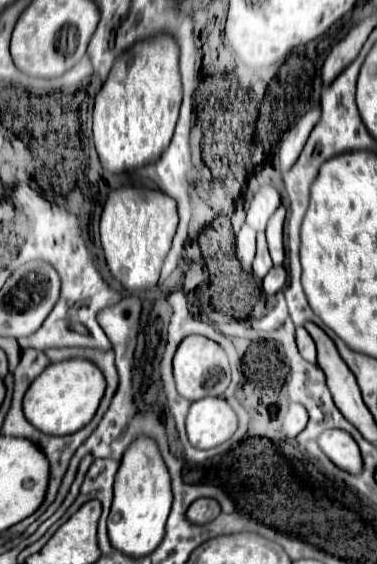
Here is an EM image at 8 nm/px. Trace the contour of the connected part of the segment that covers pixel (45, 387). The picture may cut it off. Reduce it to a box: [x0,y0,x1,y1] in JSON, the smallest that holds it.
[23,359,105,435]

